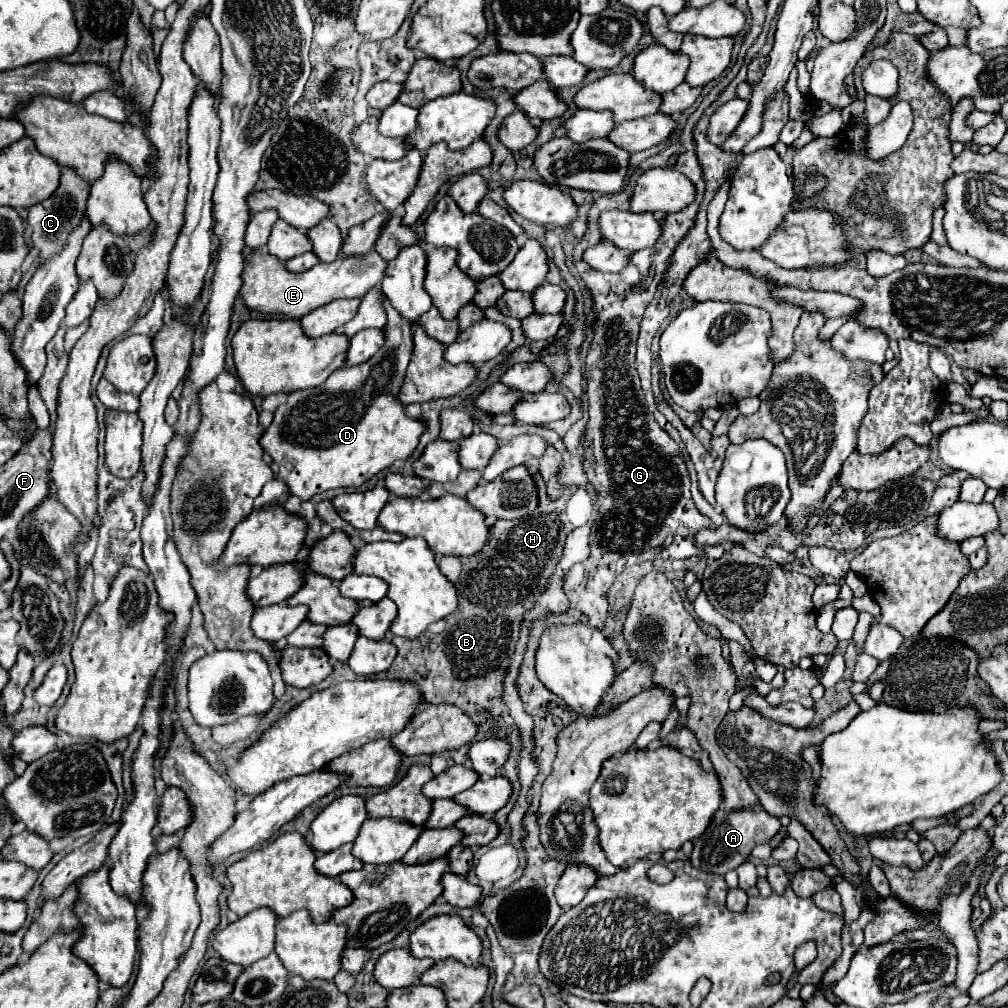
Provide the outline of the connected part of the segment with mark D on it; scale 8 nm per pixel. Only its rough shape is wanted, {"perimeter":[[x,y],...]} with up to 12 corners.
{"perimeter":[[412,322],[290,392],[260,440],[300,500],[410,458]]}

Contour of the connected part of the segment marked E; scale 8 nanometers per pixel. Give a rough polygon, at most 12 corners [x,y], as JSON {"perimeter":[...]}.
{"perimeter":[[244,252],[240,298],[250,310],[302,318],[362,298],[384,276],[378,254],[304,274]]}

